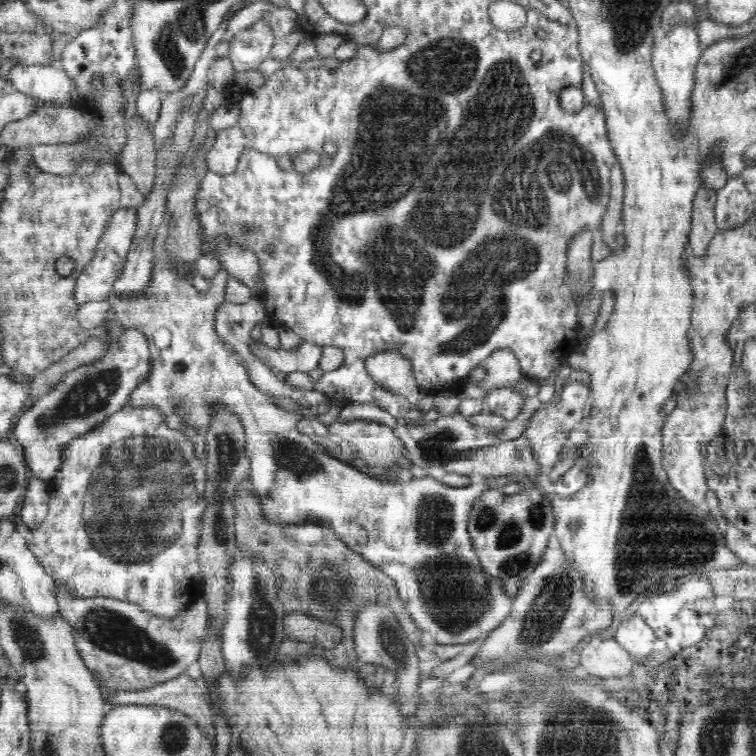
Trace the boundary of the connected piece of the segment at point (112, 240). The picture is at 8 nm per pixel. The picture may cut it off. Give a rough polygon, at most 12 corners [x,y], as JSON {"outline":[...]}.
{"outline":[[119,208],[78,276],[76,303],[108,301],[124,271],[138,211]]}

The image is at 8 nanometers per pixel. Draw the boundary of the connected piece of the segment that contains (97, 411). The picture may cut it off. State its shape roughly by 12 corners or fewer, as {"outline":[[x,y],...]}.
{"outline":[[126,329],[24,410],[14,438],[50,481],[66,446],[122,410],[150,372]]}

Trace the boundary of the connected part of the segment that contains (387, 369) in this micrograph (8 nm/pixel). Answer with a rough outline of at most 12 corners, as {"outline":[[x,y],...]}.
{"outline":[[396,350],[372,354],[374,381],[413,405],[425,397],[410,361]]}

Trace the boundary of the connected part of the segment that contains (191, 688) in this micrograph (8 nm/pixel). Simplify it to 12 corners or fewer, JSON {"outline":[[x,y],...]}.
{"outline":[[186,672],[150,688],[115,690],[107,702],[156,705],[192,717],[216,732],[211,705],[199,679]]}

